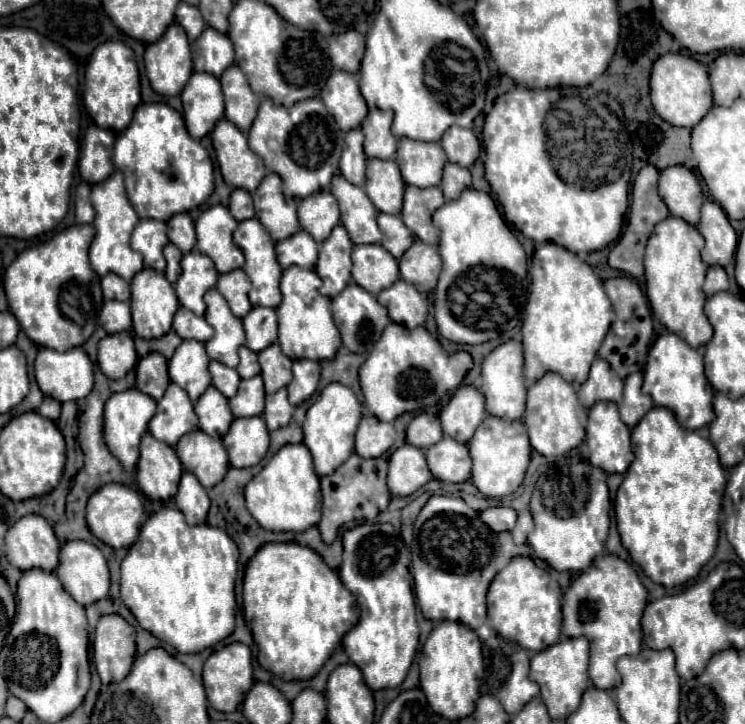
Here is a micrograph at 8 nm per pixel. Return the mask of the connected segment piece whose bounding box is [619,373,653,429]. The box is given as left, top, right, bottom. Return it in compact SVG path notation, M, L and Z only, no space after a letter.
M633 373L625 379L625 397L619 405L619 413L621 421L625 421L625 425L629 425L631 429L649 409L653 409L653 399L641 391L641 385L643 373Z

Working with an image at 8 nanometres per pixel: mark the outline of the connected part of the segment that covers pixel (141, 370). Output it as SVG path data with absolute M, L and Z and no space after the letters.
M149 353L137 363L137 389L159 401L169 385L167 359L161 353Z

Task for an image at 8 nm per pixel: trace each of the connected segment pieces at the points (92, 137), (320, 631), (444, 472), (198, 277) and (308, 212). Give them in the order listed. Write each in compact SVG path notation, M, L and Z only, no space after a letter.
M95 124L85 131L79 155L79 173L87 183L101 183L115 171L110 153L114 141L115 135L111 130Z
M267 543L257 551L245 569L243 609L257 644L259 665L283 681L305 681L315 677L341 643L343 635L359 621L355 597L345 589L339 575L313 549L299 543Z
M443 437L437 445L431 445L425 455L431 475L443 483L463 483L471 477L469 449L451 437Z
M197 249L183 255L181 267L183 267L183 273L175 283L179 303L185 309L197 313L197 317L203 317L205 315L203 295L215 287L219 273L213 261L203 253L197 253Z
M329 191L313 193L313 197L305 197L299 203L299 223L301 229L307 231L317 243L323 243L335 225L341 221L339 205Z

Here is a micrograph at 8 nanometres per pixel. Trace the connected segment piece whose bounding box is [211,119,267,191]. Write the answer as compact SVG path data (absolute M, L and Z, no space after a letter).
M221 119L211 133L211 139L225 183L245 191L257 189L267 171L261 157L249 149L245 133L241 133L231 121Z

